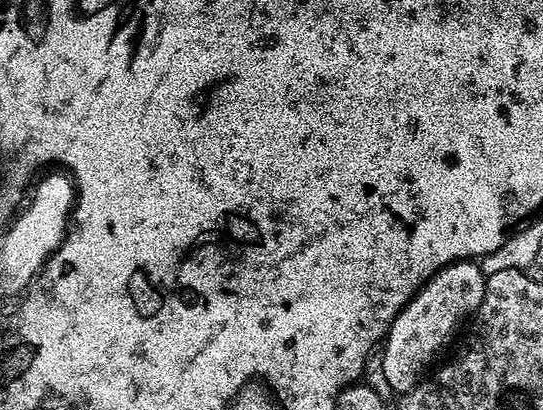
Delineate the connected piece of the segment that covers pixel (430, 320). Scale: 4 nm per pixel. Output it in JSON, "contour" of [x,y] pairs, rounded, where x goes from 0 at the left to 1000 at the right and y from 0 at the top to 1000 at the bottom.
{"contour":[[[877,639],[829,641],[794,673],[781,700],[753,732],[753,741],[731,766],[716,798],[716,815],[705,829],[709,859],[698,876],[705,920],[713,920],[713,939],[720,939],[726,959],[755,954],[775,932],[792,902],[790,883],[803,871],[805,854],[832,822],[834,805],[884,749],[893,722],[895,678]]]}

